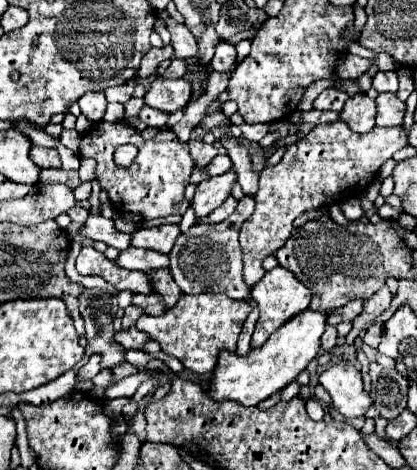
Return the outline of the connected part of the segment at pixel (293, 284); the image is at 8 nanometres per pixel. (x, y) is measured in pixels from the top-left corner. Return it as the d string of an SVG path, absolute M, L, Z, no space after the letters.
M277 266L269 272L265 272L265 276L253 286L251 290L253 294L253 300L257 302L259 310L261 310L261 316L257 320L257 326L255 326L255 332L253 332L253 338L251 338L251 346L253 348L259 348L267 342L267 338L277 330L281 328L281 324L285 324L287 320L291 320L293 316L301 314L305 308L309 308L309 302L311 302L311 292L309 288L305 288L289 270Z

